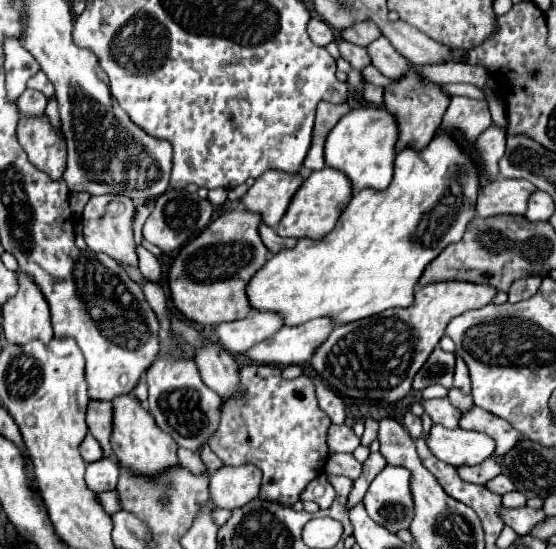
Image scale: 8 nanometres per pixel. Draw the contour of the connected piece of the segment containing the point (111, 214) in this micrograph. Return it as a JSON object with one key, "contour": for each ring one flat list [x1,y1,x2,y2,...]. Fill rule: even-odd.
{"contour":[[125,195,91,197,83,211,83,235,87,247,95,253,107,253,119,265,137,265,135,239,133,239,133,211,135,203]]}

